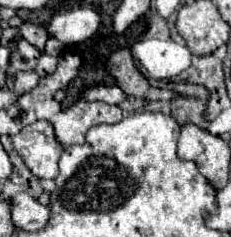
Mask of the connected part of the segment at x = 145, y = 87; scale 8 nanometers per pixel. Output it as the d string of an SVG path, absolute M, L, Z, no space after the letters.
M130 48L116 50L110 56L106 70L116 78L118 86L130 96L136 96L136 98L142 98L142 100L176 100L180 96L178 92L150 86L146 76L136 68L134 58L130 54Z

